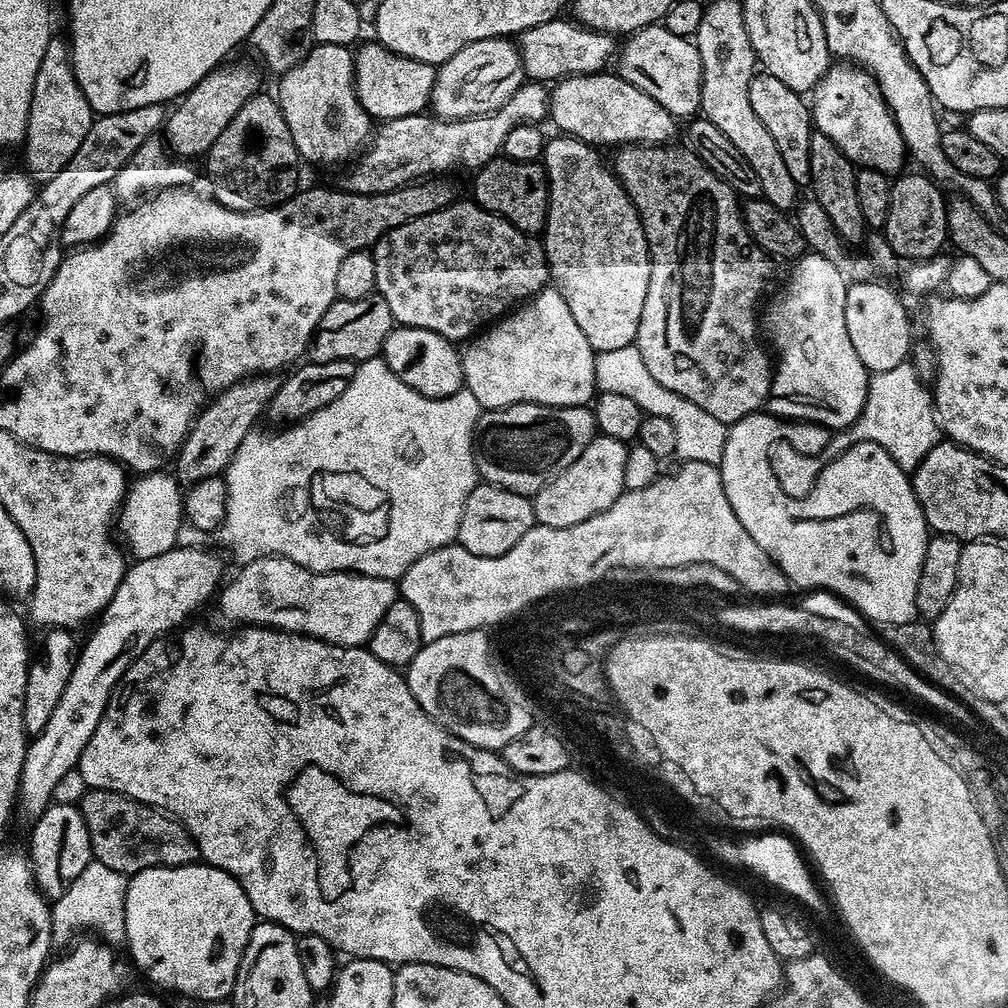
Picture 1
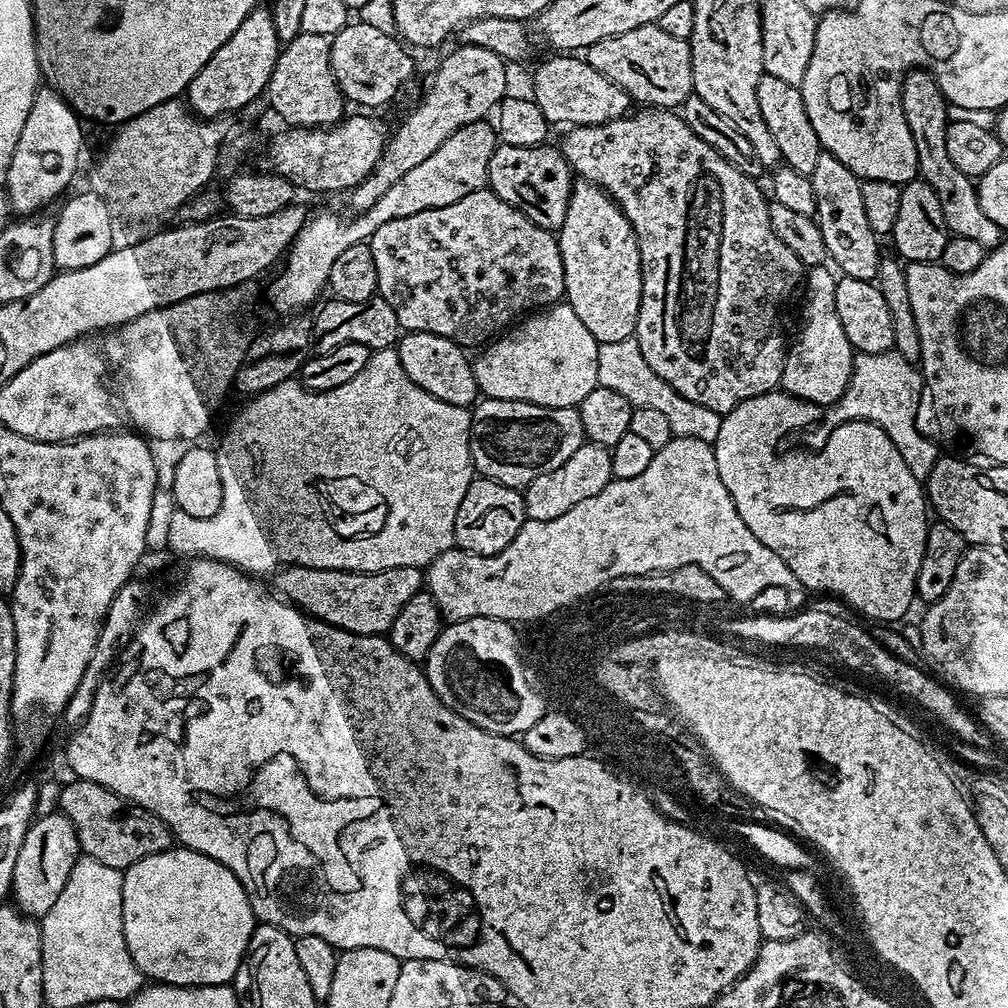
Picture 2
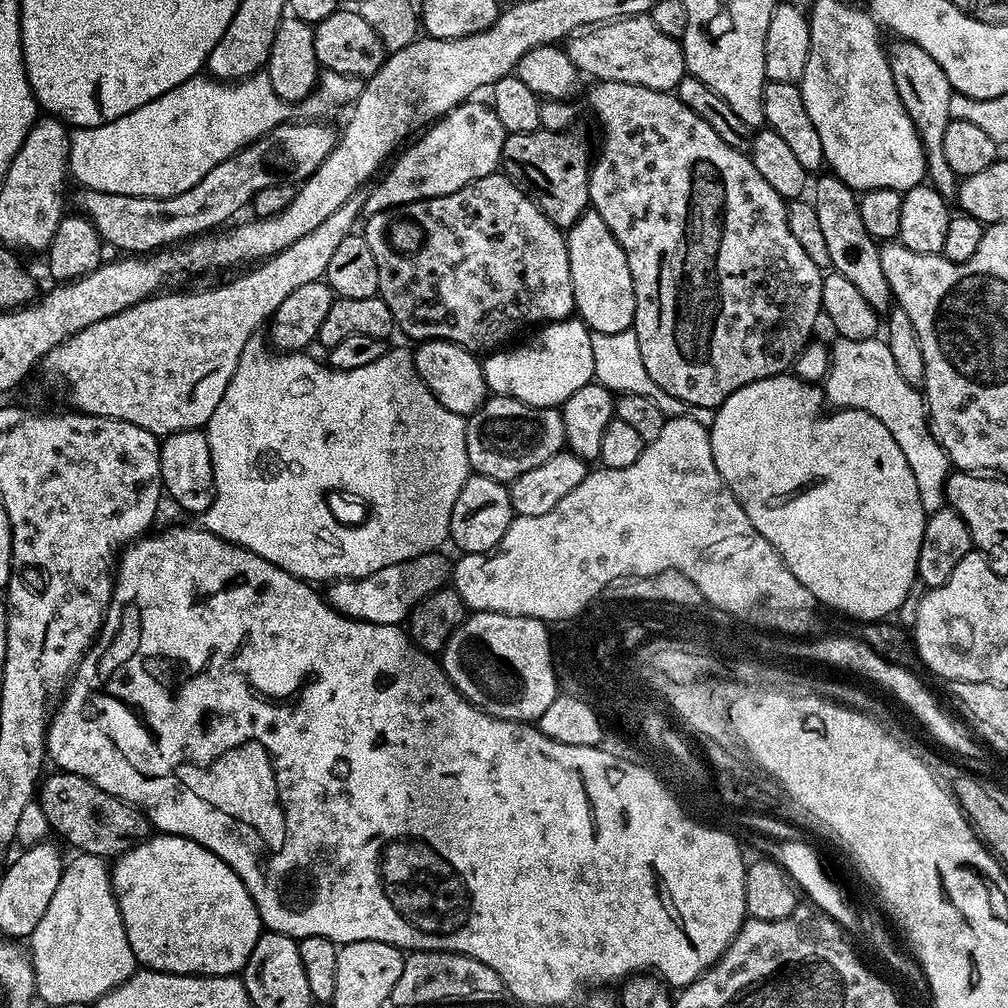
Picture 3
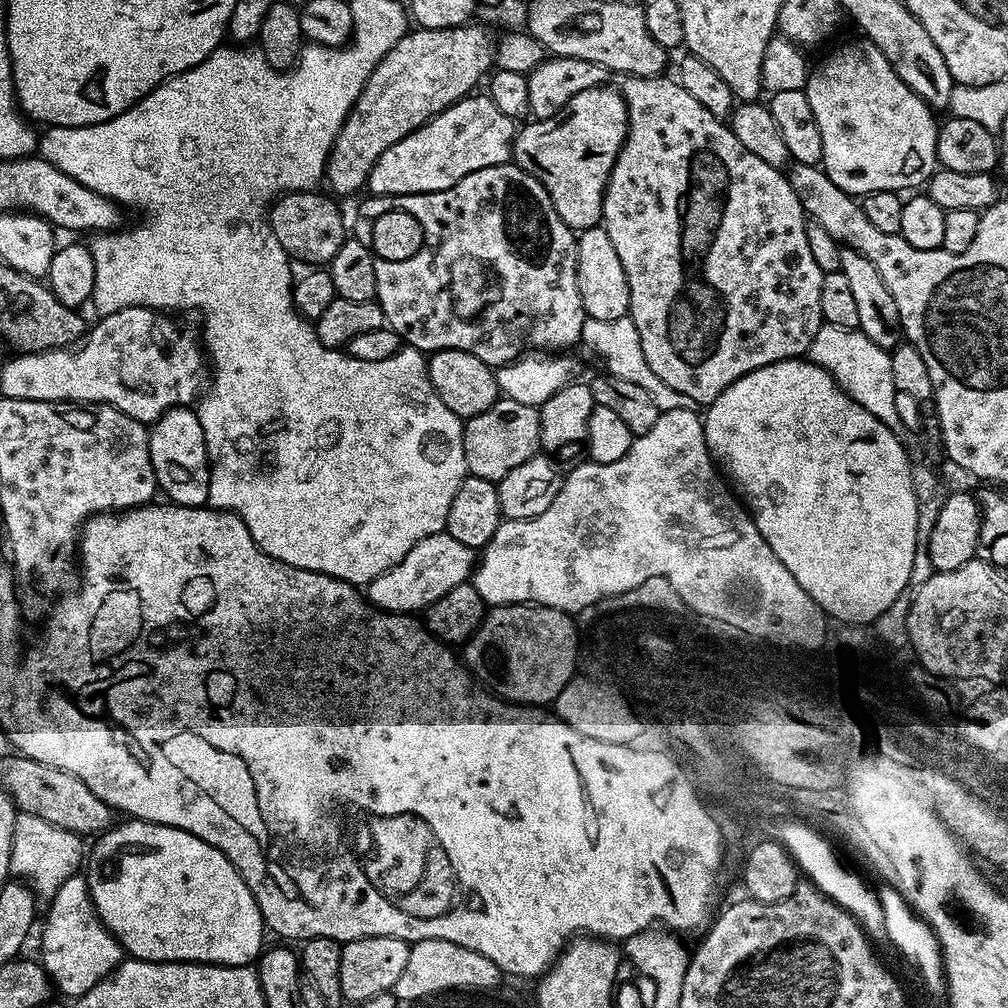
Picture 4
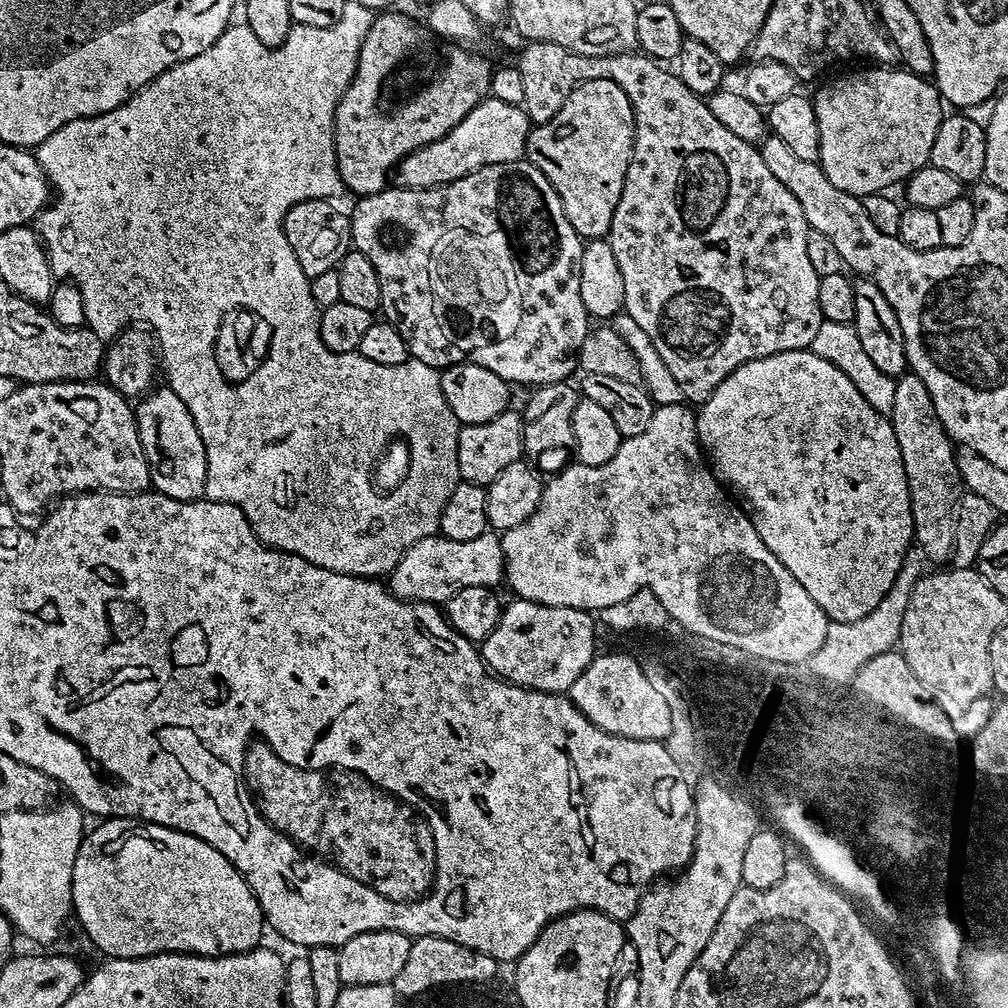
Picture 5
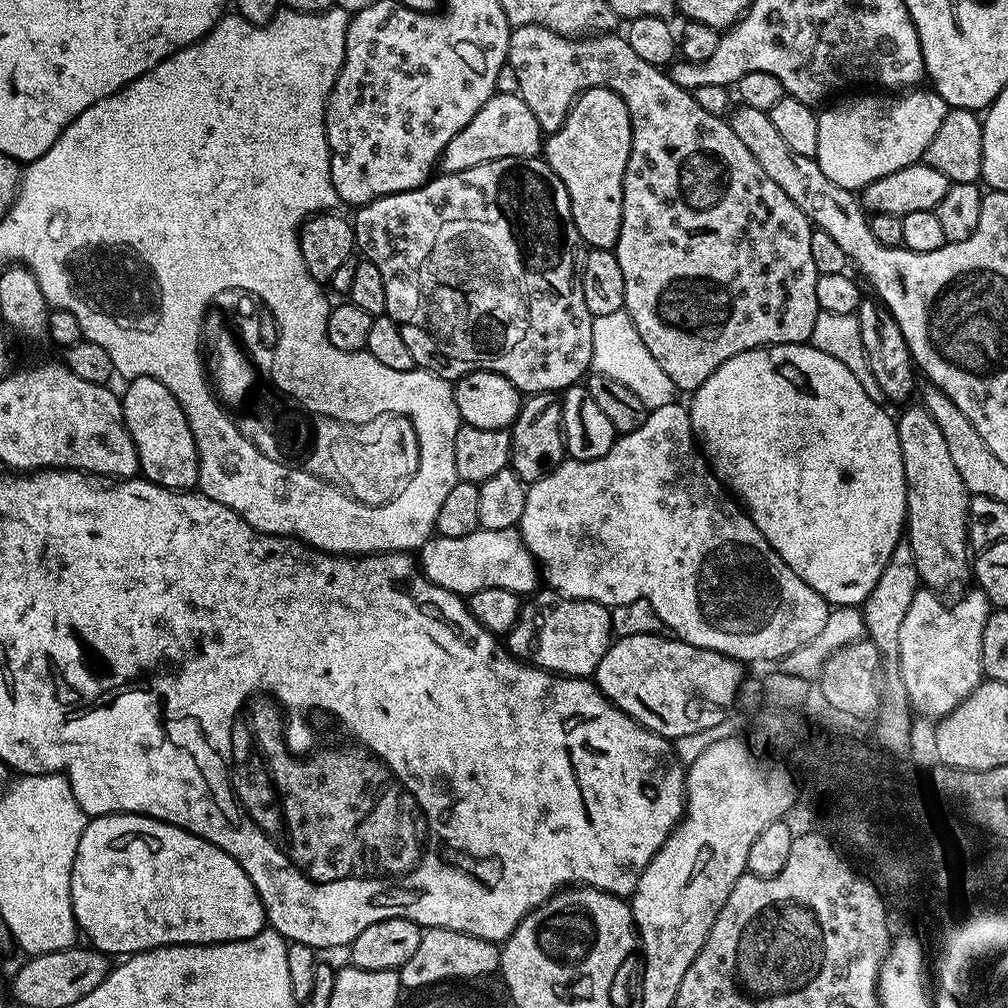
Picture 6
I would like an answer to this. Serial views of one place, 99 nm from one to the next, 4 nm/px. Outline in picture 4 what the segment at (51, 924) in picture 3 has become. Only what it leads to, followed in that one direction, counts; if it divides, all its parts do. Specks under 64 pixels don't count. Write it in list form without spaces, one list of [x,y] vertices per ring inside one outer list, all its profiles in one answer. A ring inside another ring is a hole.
[[[83,875],[67,879],[50,898],[49,904],[40,940],[40,962],[55,989],[57,987],[71,998],[79,998],[120,964],[124,951],[98,918]]]

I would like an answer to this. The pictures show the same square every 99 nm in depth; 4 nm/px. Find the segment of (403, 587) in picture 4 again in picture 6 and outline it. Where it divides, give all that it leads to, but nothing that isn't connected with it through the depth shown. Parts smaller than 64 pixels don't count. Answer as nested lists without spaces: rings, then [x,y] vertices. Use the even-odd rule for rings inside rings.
[[[516,528],[486,531],[476,529],[462,538],[434,536],[418,552],[421,573],[435,585],[469,596],[482,589],[510,590],[528,596],[539,587],[540,568]]]

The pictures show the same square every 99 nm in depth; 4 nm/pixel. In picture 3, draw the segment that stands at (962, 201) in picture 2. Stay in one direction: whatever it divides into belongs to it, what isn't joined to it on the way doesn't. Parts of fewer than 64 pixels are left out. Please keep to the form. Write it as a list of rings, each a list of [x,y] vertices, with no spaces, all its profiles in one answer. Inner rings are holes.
[[[899,38],[891,42],[892,45],[890,43],[887,45],[886,55],[893,74],[894,86],[897,87],[898,98],[901,99],[906,114],[912,119],[914,130],[921,140],[927,179],[932,187],[938,190],[938,194],[942,194],[945,198],[955,197],[958,192],[958,177],[954,170],[950,170],[950,162],[946,162],[944,154],[946,126],[952,121],[950,98],[953,91],[950,82],[942,66],[938,66],[938,62],[934,62],[934,58],[930,58],[930,54],[922,50],[922,46]]]

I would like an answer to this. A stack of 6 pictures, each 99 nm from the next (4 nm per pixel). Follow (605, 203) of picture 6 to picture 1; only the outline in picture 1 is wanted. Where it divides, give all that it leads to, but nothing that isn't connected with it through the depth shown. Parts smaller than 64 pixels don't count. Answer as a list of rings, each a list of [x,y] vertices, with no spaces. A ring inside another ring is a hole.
[[[497,158],[479,169],[475,176],[476,181],[472,184],[473,194],[471,193],[475,203],[482,205],[487,212],[493,212],[502,218],[506,218],[518,230],[529,234],[543,233],[544,223],[548,217],[548,175],[544,172],[543,163]]]

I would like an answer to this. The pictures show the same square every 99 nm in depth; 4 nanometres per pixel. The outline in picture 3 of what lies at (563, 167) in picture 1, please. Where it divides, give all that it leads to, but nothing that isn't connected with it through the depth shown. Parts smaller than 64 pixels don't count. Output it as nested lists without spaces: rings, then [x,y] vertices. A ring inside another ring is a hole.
[[[589,210],[567,229],[566,239],[579,319],[592,332],[602,334],[616,334],[631,329],[636,323],[636,299],[634,282],[630,278],[630,262],[626,262],[626,254],[622,246],[618,246],[610,226],[602,222],[598,213]]]

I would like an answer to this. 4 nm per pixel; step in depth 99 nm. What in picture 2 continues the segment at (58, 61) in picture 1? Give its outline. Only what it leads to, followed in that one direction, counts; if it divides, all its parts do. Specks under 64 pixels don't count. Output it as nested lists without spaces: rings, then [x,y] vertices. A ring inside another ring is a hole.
[[[47,86],[36,89],[34,106],[30,106],[30,114],[22,125],[22,134],[18,146],[14,146],[14,158],[10,158],[8,171],[8,202],[17,217],[43,213],[47,204],[55,205],[69,191],[68,183],[76,176],[80,151],[84,148],[83,126],[81,117],[54,89]]]

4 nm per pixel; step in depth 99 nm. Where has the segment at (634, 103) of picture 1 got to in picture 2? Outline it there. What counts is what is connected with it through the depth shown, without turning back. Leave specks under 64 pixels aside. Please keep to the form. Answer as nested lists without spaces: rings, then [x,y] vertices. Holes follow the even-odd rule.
[[[552,54],[536,68],[532,76],[531,99],[535,100],[538,109],[545,115],[549,125],[594,126],[605,124],[625,115],[630,108],[630,98],[606,74],[598,74],[587,59],[576,54]]]

